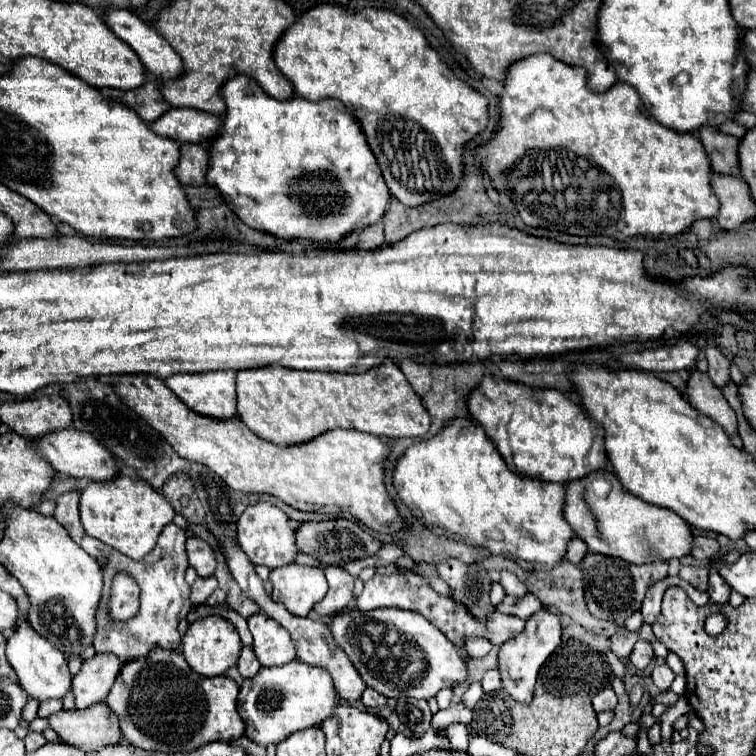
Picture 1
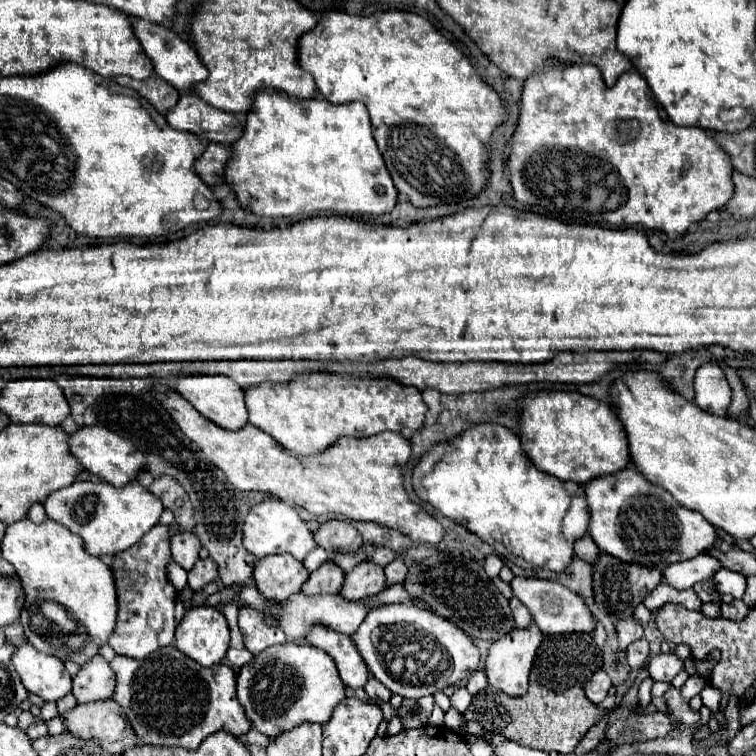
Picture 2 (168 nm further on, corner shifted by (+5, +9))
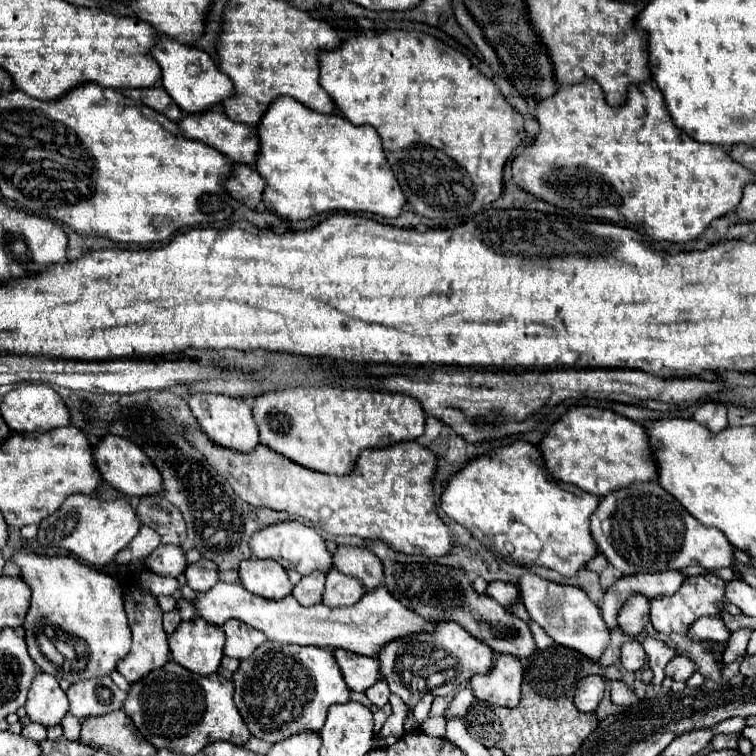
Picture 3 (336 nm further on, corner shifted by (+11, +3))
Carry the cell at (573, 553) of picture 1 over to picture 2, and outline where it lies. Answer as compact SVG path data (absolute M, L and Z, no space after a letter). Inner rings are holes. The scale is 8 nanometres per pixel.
M584 535L582 539L578 539L578 541L574 543L574 555L580 557L582 561L594 563L596 557L598 557L598 553L600 553L600 549L596 547L596 543L594 543L588 535Z

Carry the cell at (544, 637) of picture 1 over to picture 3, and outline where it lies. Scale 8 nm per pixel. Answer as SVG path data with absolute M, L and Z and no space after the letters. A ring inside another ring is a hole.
M498 655L494 669L488 675L476 675L470 681L470 689L476 699L492 705L516 707L520 701L522 673L522 663L518 659L512 659L512 655Z

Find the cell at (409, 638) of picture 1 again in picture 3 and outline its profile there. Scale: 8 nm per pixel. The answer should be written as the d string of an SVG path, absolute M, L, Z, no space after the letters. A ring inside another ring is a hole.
M448 621L436 627L432 635L412 635L412 639L398 639L398 643L388 643L380 651L380 671L388 679L390 691L400 695L406 707L414 707L424 693L450 695L460 685L466 685L474 675L488 673L494 667L494 651L472 637L464 627Z

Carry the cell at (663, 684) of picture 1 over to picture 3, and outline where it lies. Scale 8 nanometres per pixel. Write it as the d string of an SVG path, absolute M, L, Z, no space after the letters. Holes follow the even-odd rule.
M678 655L666 665L666 675L670 675L674 681L688 681L694 671L696 671L696 665L690 657Z

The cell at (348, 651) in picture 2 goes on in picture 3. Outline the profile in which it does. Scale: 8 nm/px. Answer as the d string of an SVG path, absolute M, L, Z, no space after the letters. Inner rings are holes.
M336 649L334 657L342 669L342 675L346 679L346 685L352 691L364 693L368 687L372 687L380 679L380 663L378 659L356 655L344 649Z

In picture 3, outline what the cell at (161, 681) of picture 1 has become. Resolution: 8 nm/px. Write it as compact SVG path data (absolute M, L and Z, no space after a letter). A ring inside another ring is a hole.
M168 661L162 669L140 679L140 683L132 683L128 699L124 701L124 711L156 749L196 755L214 741L230 741L234 745L248 743L250 731L234 707L232 693L234 683L222 675L214 673L202 677Z

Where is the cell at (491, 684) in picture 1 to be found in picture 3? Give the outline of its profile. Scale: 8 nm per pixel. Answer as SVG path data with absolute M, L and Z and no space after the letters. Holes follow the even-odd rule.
M464 687L456 693L456 697L452 699L450 707L444 711L444 719L452 719L452 717L462 717L466 715L470 703L474 701L474 695L472 695L472 689L470 687Z

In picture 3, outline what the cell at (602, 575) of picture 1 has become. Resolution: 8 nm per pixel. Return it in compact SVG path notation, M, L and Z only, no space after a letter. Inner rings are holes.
M634 595L626 601L626 605L620 609L618 615L618 627L626 633L636 637L644 631L648 623L648 599L644 595Z

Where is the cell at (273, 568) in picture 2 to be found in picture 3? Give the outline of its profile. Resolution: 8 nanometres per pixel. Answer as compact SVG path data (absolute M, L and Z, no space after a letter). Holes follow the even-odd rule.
M258 557L240 563L240 583L250 593L266 599L282 599L292 591L292 583L280 563Z

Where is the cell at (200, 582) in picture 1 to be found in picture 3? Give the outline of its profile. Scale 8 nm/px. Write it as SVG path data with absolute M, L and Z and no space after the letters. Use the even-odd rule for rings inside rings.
M200 559L186 567L186 579L194 591L208 591L218 583L218 567L210 559Z

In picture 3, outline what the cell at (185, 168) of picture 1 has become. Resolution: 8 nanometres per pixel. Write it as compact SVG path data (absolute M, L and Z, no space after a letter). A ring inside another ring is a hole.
M236 163L230 179L224 185L236 201L244 203L252 211L264 209L262 207L262 191L264 191L266 183L264 183L264 179L260 179L260 173L254 167Z

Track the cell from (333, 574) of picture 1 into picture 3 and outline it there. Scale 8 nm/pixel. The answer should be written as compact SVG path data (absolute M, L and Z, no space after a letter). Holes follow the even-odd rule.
M314 571L312 575L302 577L298 585L294 585L292 595L298 599L300 605L316 605L322 601L324 579L326 575L320 575L320 571Z

